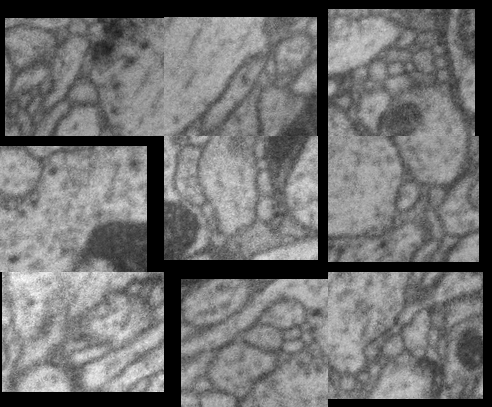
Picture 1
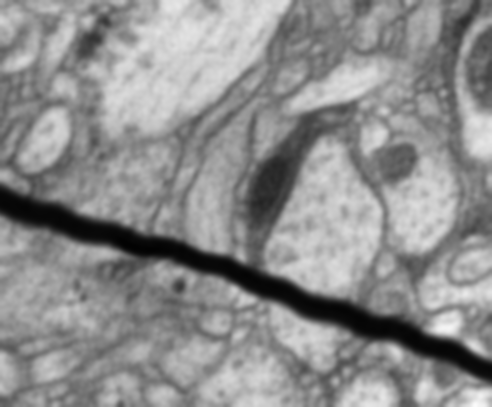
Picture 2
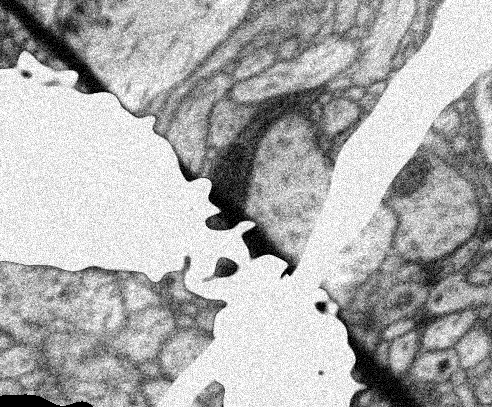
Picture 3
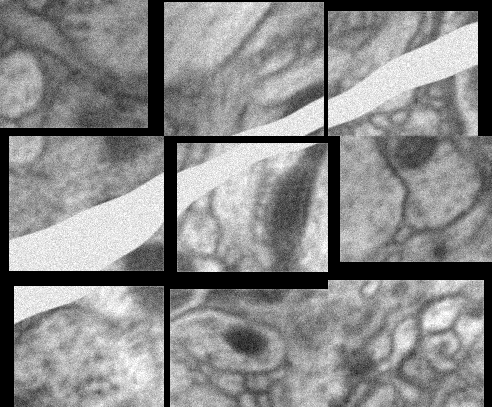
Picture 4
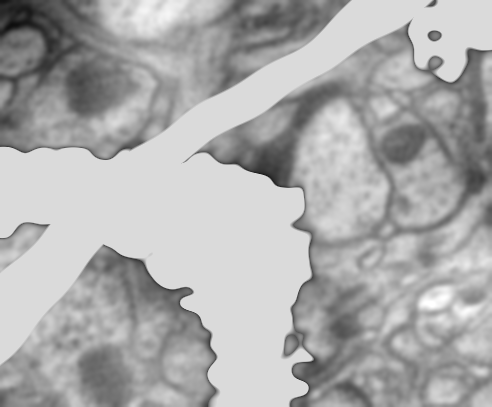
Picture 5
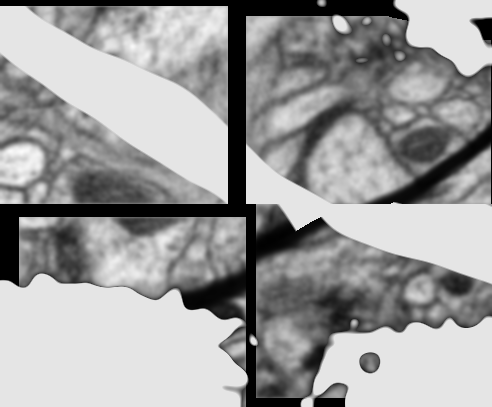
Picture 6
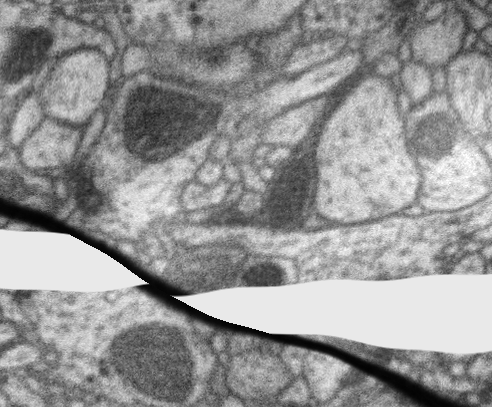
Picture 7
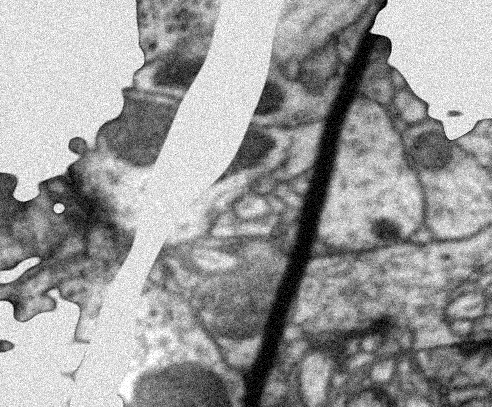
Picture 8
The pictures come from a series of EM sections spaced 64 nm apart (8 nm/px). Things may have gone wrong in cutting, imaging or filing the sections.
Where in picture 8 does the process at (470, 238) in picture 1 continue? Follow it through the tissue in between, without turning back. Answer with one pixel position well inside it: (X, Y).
(471, 306)

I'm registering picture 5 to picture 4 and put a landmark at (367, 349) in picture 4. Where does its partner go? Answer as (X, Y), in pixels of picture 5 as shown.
(358, 315)

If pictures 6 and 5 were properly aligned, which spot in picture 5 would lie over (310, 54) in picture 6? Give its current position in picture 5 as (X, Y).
(272, 16)

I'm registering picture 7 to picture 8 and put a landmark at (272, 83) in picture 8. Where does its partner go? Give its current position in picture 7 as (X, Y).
(229, 44)

